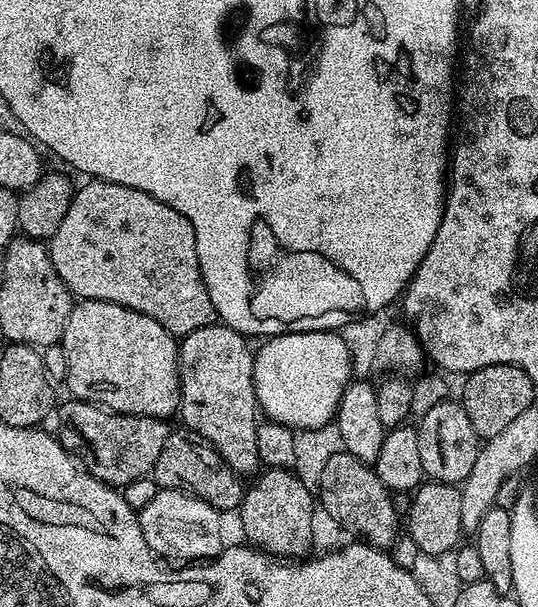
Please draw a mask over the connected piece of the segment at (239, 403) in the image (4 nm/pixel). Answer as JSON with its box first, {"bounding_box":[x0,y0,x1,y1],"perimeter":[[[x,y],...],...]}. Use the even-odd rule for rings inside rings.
{"bounding_box":[178,324,262,476],"perimeter":[[[213,324],[206,328],[198,328],[194,332],[183,335],[179,339],[180,352],[180,408],[178,418],[181,418],[187,429],[198,432],[226,460],[235,474],[252,476],[261,469],[262,463],[258,456],[258,440],[256,428],[258,425],[258,407],[254,392],[254,357],[253,347],[248,347],[249,339],[236,330],[223,324]]]}

